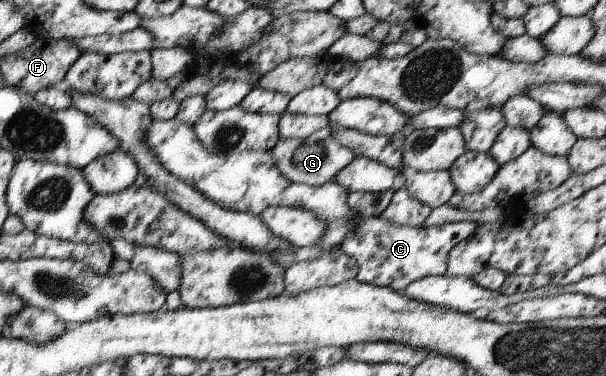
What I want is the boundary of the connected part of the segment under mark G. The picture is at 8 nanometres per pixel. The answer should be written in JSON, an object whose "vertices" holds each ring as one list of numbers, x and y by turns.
{"vertices":[[330,124,312,132,306,139,302,139,300,144,292,150,292,158,288,158,288,140,278,139,278,142,269,151,272,160,274,160,274,166,286,180,312,186,332,182,334,176,342,168,346,168,355,157,350,148,338,144,338,141,332,135]]}

